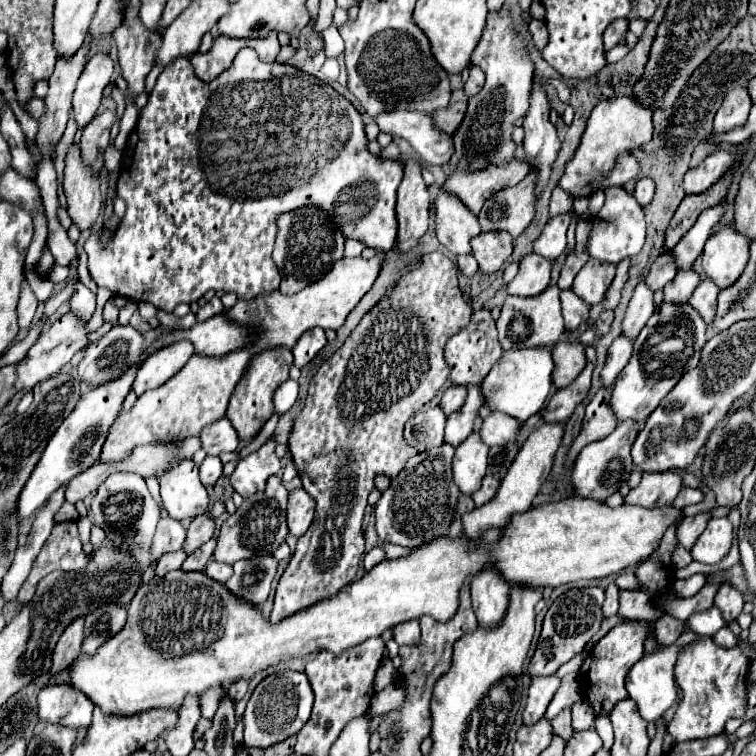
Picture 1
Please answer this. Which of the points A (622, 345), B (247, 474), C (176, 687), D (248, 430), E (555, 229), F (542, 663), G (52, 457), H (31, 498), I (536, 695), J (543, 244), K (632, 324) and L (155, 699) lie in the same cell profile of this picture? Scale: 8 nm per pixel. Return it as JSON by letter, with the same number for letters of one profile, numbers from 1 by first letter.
{"A":1,"B":2,"C":3,"D":4,"E":5,"F":6,"G":7,"H":7,"I":8,"J":5,"K":9,"L":3}

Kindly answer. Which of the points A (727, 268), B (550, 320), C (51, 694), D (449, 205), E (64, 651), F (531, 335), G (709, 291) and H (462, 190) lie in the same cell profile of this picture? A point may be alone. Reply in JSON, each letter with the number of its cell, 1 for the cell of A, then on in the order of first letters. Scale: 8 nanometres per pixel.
{"A":1,"B":2,"C":3,"D":4,"E":5,"F":2,"G":6,"H":7}

